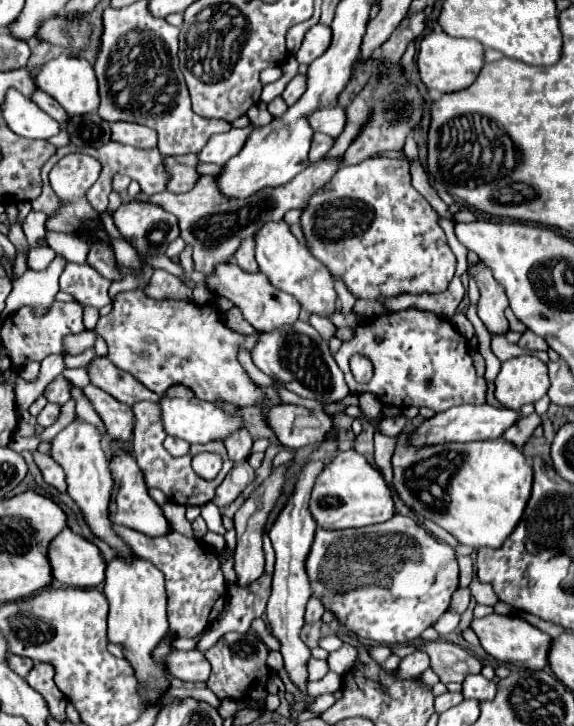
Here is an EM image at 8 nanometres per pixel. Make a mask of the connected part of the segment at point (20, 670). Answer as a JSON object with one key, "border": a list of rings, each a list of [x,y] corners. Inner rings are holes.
{"border":[[[10,654],[10,656],[8,656],[8,664],[12,666],[12,670],[14,670],[16,674],[20,674],[22,678],[26,678],[28,672],[32,670],[32,666],[34,666],[34,660],[28,660],[28,658],[24,658],[24,656],[14,656],[14,654]]]}

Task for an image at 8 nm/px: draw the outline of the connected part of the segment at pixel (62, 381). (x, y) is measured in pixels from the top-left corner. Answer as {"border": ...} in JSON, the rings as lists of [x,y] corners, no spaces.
{"border":[[[58,376],[56,380],[52,380],[52,382],[46,386],[44,396],[46,396],[48,402],[62,406],[62,404],[66,404],[66,402],[70,400],[70,386],[72,386],[72,384],[70,384],[66,378]]]}

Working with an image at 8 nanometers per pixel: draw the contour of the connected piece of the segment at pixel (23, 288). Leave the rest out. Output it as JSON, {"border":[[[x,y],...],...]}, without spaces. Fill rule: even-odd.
{"border":[[[56,256],[46,270],[26,270],[26,274],[14,282],[14,288],[6,300],[4,316],[12,316],[22,306],[32,306],[36,314],[44,314],[44,310],[48,310],[48,306],[54,302],[54,296],[58,294],[58,278],[64,266],[66,260]]]}

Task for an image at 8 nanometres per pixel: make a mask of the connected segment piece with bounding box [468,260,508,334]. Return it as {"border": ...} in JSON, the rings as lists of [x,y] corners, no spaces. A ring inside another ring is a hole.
{"border":[[[476,262],[470,266],[468,276],[476,280],[480,288],[480,302],[478,302],[478,316],[486,324],[490,332],[508,332],[508,322],[504,316],[504,310],[508,308],[508,296],[504,288],[494,280],[492,270],[484,266],[484,262]]]}

